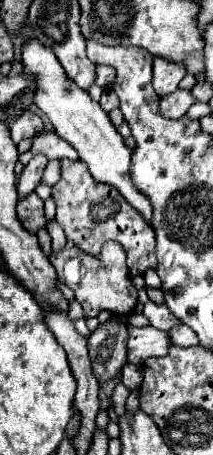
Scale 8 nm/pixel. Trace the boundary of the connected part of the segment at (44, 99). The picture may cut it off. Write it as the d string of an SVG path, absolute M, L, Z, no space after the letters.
M30 38L22 46L22 64L24 64L24 74L34 80L34 104L48 116L52 122L54 130L58 136L62 136L66 142L70 142L78 154L80 160L86 162L90 174L94 176L96 182L110 184L116 188L142 216L146 222L150 222L152 216L152 206L148 198L144 198L130 180L130 156L132 150L124 144L124 138L114 130L110 116L100 108L98 102L90 98L86 90L80 90L74 82L68 80L64 74L64 68L60 66L56 54L52 48L44 46L42 42L36 42L36 38Z

